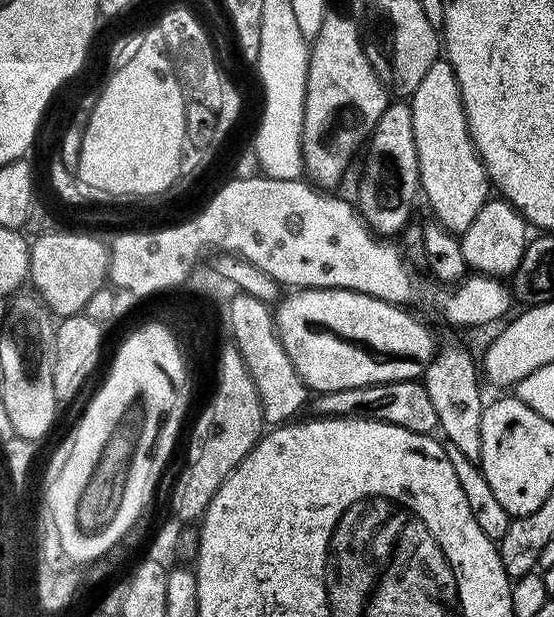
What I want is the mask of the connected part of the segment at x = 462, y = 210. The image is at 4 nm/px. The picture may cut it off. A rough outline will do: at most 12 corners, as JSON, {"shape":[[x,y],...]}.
{"shape":[[454,67],[408,102],[421,194],[460,237],[491,198]]}

